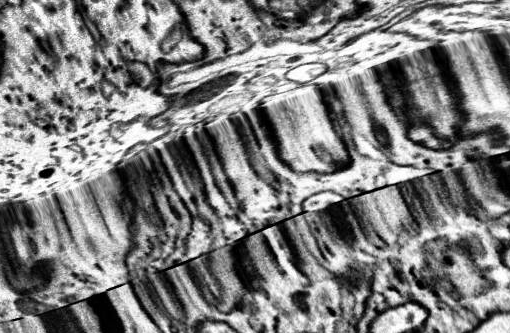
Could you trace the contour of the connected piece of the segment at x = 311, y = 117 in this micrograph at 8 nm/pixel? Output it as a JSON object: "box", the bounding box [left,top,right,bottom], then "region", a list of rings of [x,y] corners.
{"box":[260,85,350,173],"region":[[[300,85],[280,97],[266,97],[260,105],[266,123],[272,129],[272,135],[278,143],[278,155],[284,163],[288,163],[294,171],[316,171],[316,173],[332,173],[342,169],[350,155],[346,143],[338,137],[332,127],[330,107],[324,103],[322,91],[316,85]]]}

